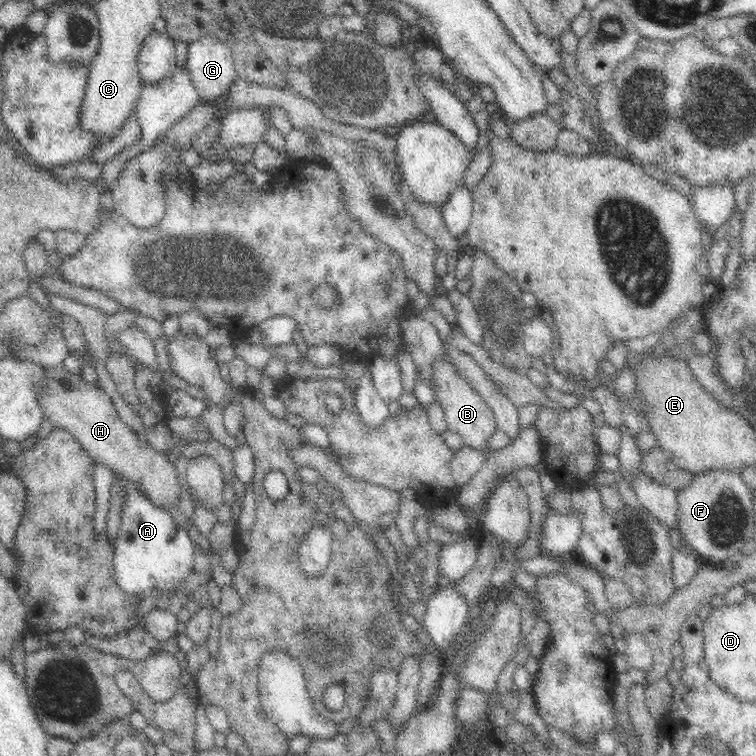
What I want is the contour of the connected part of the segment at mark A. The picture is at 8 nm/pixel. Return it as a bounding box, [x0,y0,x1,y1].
[114,481,194,598]

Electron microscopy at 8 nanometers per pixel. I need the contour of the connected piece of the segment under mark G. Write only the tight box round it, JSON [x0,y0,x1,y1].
[186,34,237,101]

